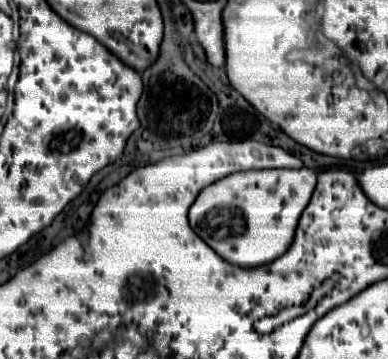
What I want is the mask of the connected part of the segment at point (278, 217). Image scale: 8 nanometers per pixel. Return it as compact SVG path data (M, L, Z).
M263 169L233 173L205 187L189 209L193 231L225 261L257 267L281 257L295 235L299 215L317 185L313 169Z

